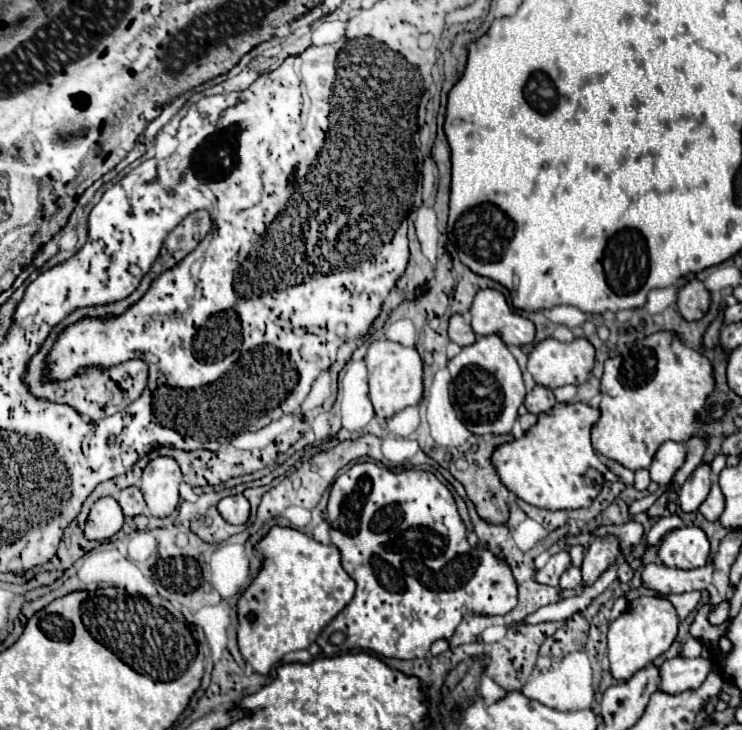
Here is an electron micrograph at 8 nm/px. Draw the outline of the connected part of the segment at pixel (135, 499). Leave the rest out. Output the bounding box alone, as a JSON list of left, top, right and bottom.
[116,486,146,516]

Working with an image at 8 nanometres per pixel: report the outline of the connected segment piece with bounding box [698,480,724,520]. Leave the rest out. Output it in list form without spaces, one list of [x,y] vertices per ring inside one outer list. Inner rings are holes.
[[[716,480],[712,482],[710,494],[708,494],[708,498],[700,504],[698,510],[700,510],[708,520],[718,520],[718,516],[722,514],[722,510],[724,510],[724,496],[722,496],[722,490],[720,490],[720,486],[718,486]]]

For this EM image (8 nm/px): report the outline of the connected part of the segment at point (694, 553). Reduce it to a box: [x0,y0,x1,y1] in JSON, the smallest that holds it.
[658,526,710,568]

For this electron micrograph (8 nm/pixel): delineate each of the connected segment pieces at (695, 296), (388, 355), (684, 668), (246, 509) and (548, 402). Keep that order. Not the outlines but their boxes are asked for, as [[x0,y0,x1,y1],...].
[[678,280,710,320],[366,340,422,418],[660,658,712,694],[218,494,250,524],[524,386,554,414]]

